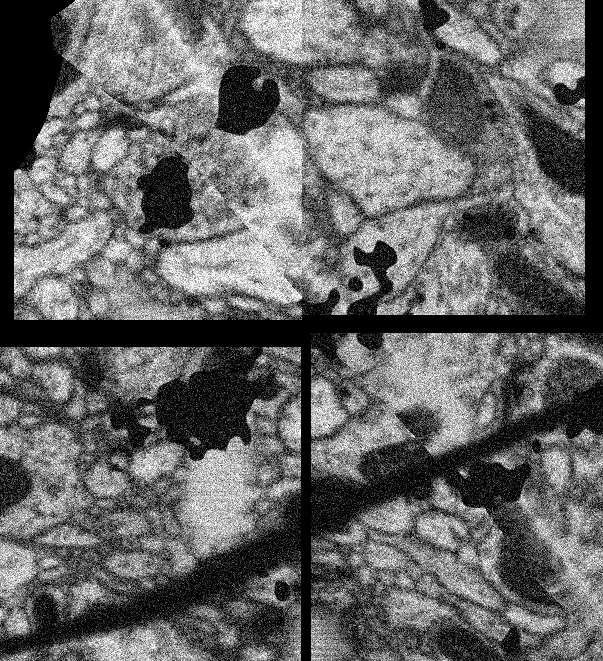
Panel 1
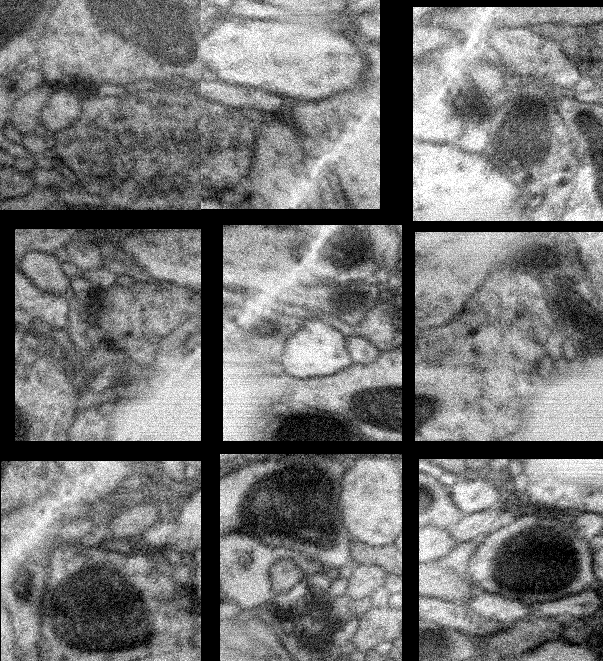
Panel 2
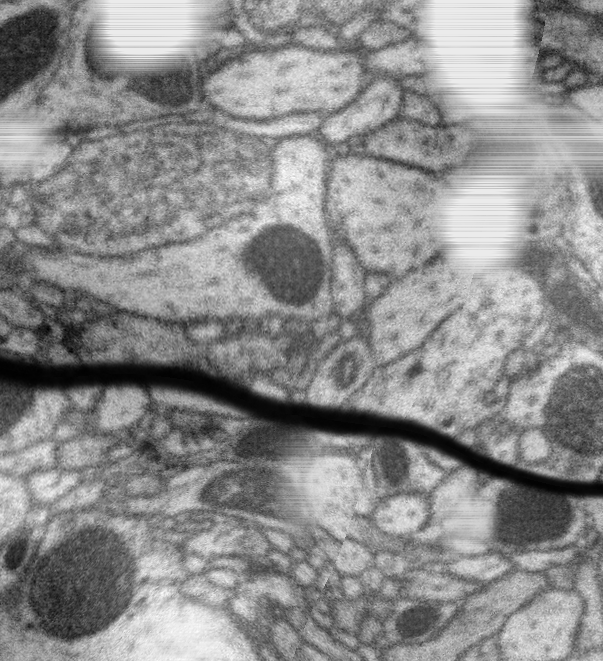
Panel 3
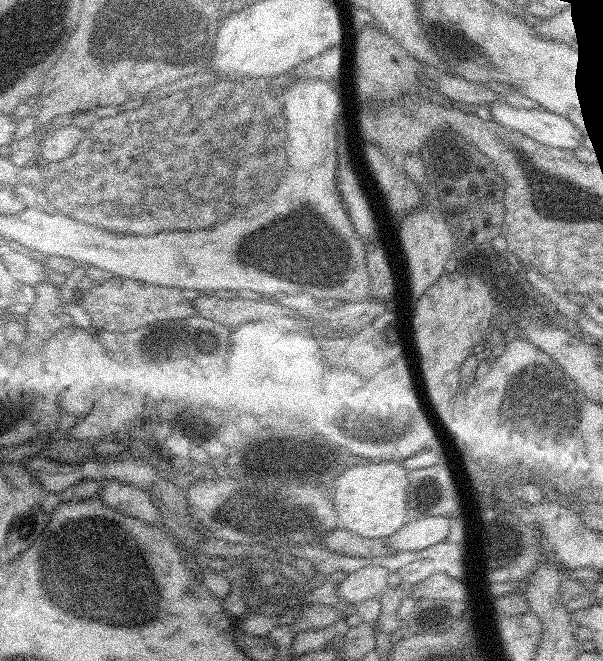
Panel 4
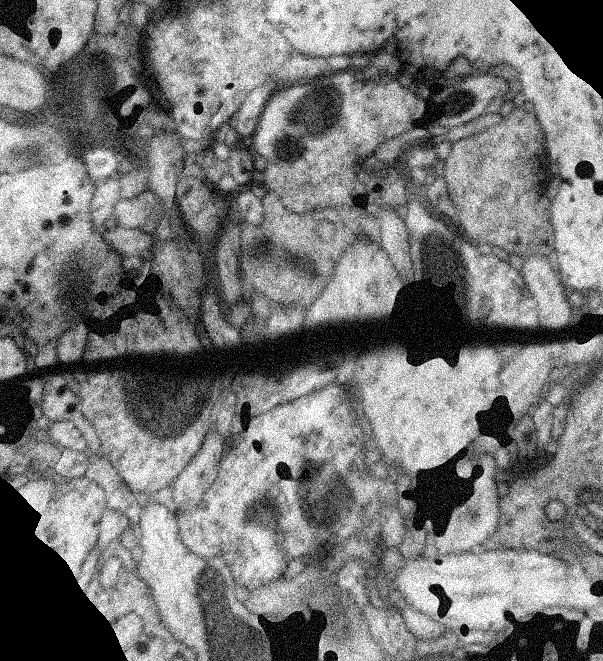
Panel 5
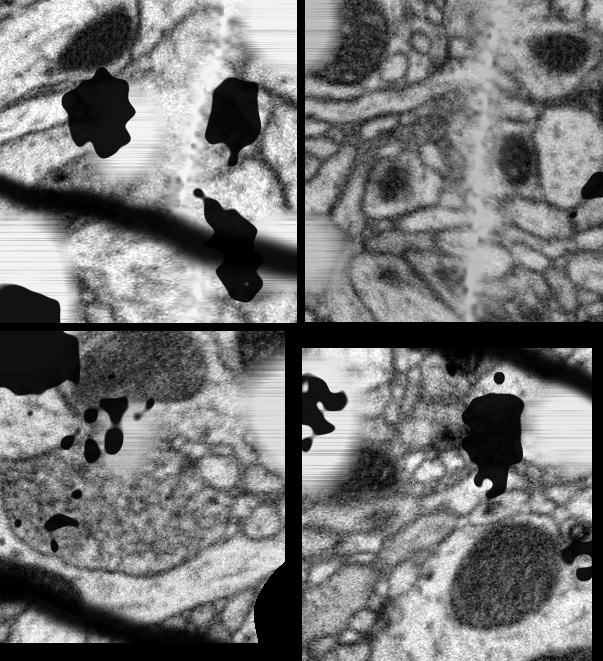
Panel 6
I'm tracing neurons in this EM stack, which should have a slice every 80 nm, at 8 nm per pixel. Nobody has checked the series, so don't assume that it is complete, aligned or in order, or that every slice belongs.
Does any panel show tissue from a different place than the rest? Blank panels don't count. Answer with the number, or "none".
5

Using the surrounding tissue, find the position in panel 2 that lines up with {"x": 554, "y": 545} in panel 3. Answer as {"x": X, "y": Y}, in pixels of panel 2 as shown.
{"x": 552, "y": 596}

